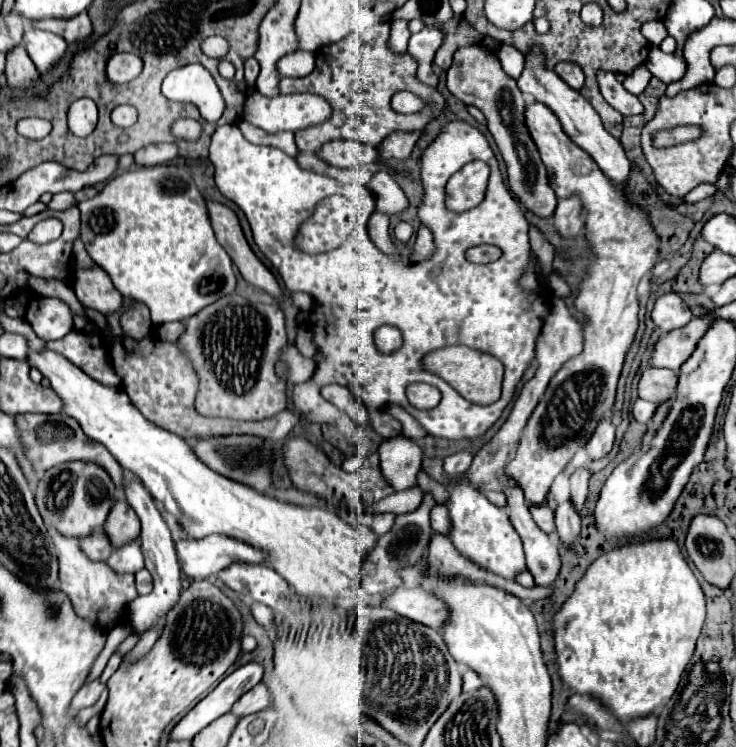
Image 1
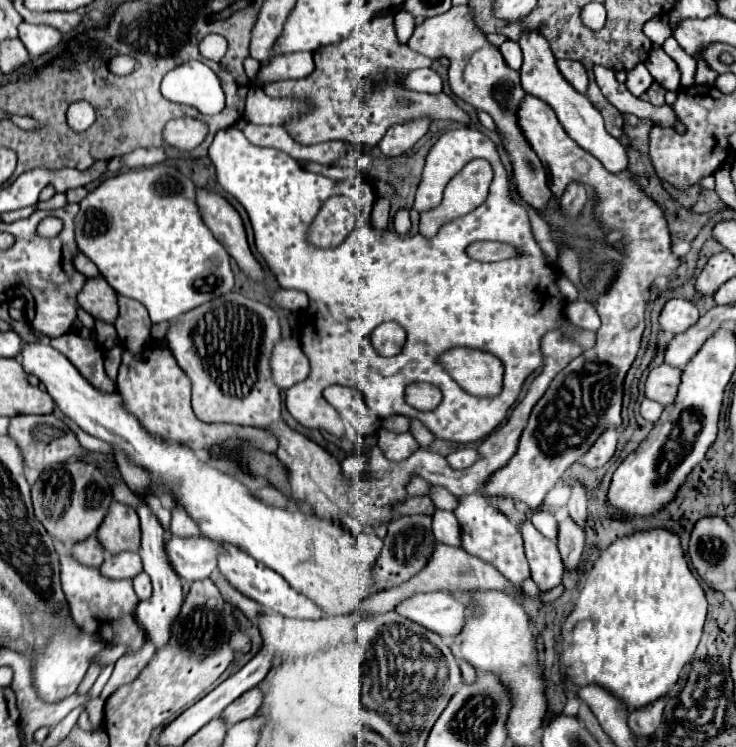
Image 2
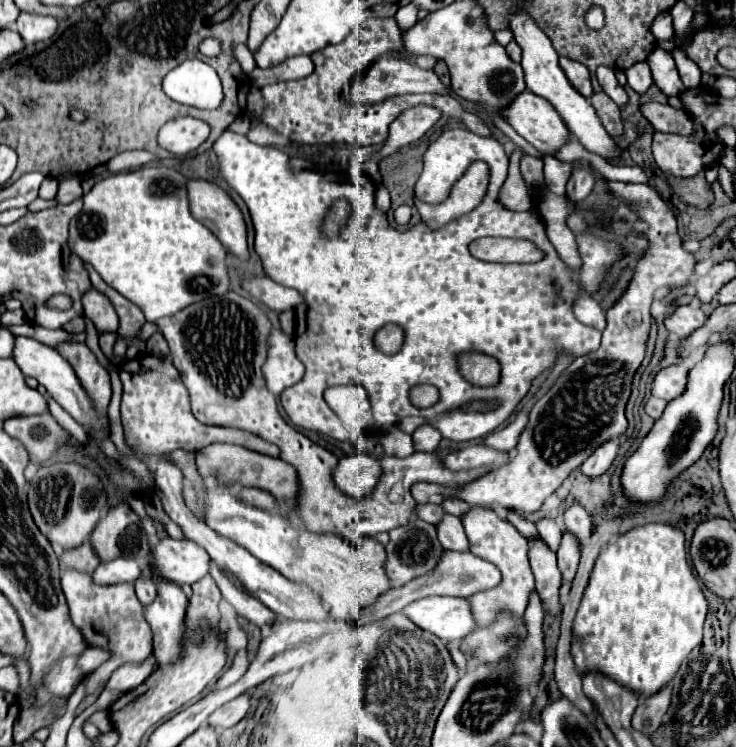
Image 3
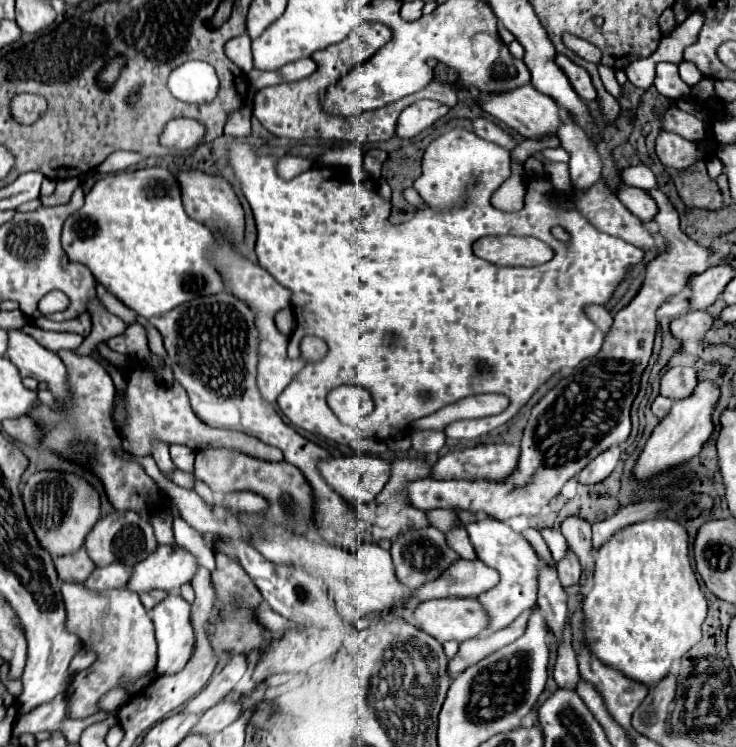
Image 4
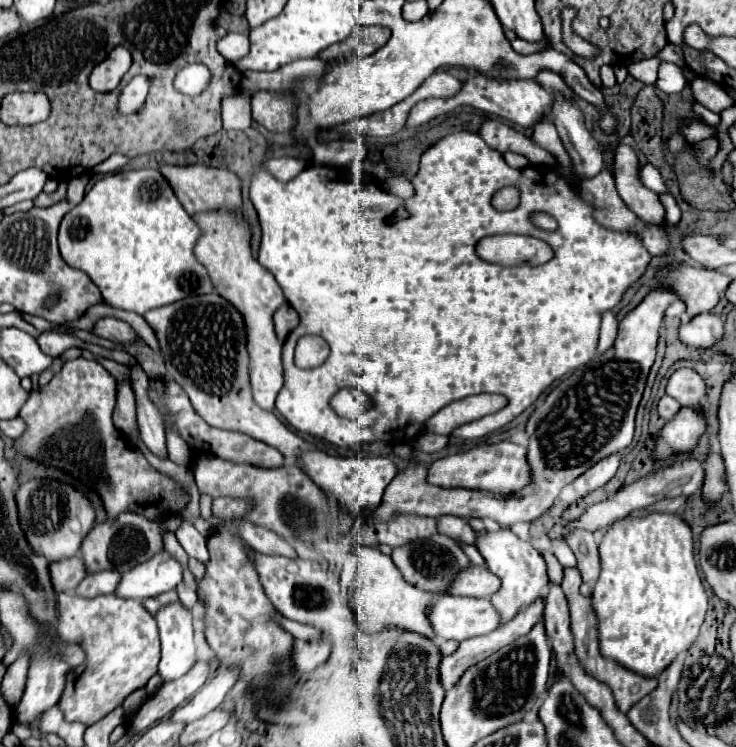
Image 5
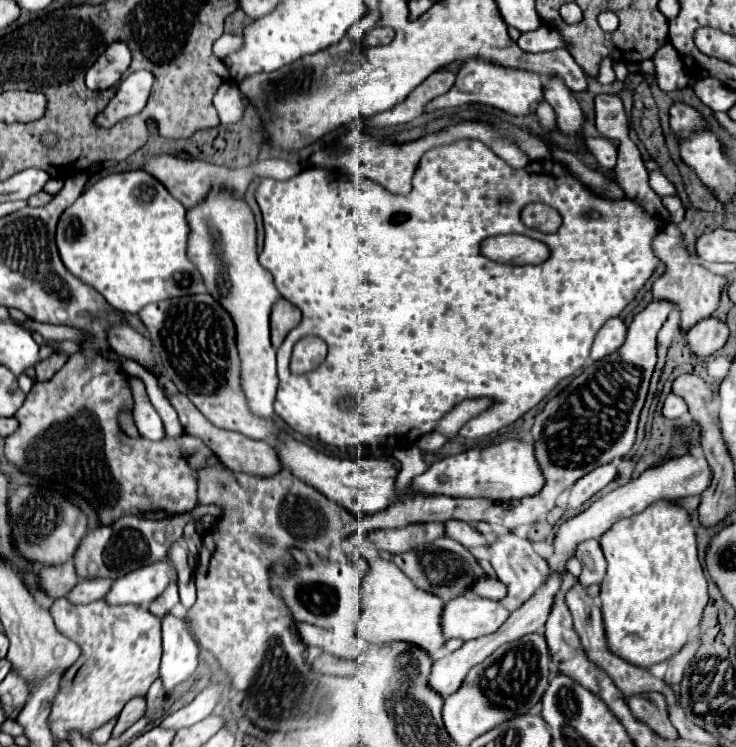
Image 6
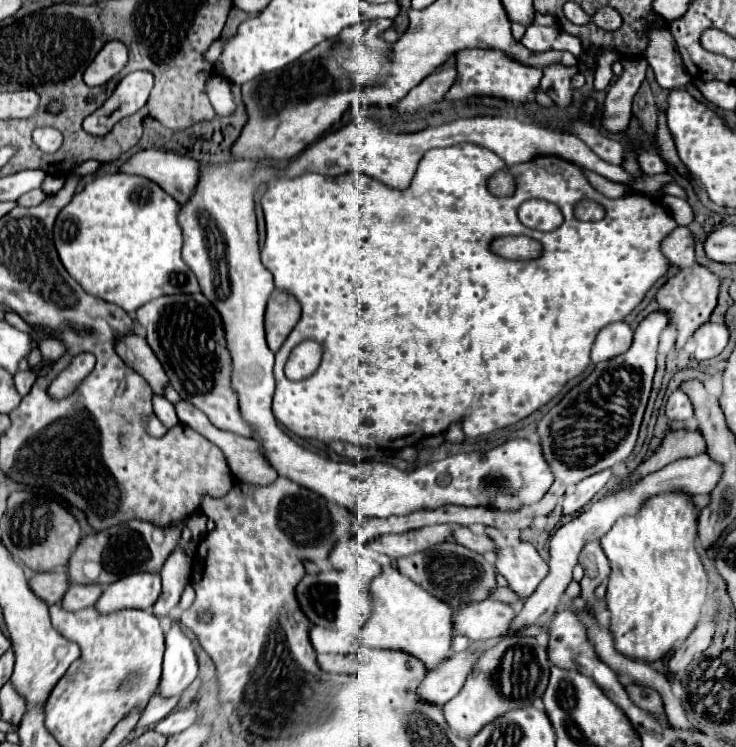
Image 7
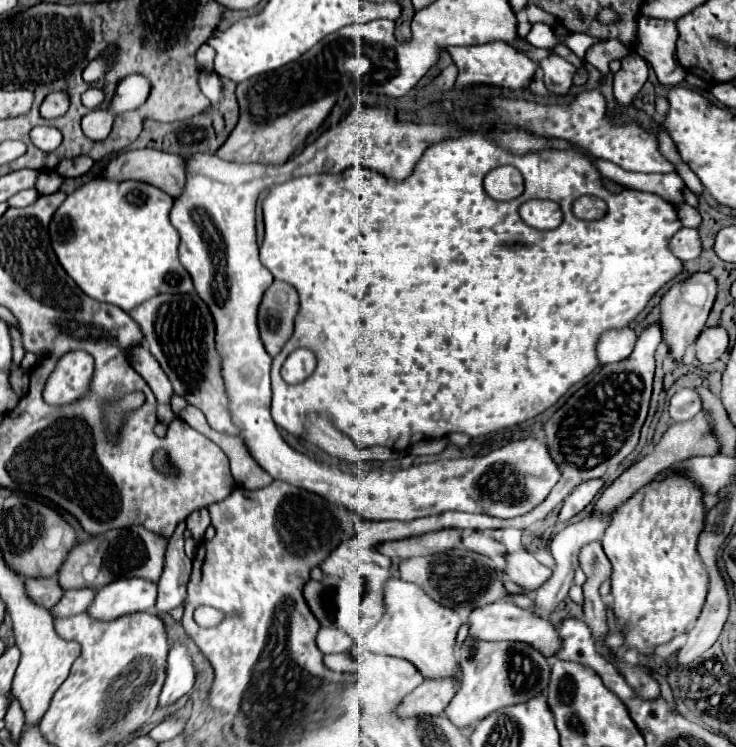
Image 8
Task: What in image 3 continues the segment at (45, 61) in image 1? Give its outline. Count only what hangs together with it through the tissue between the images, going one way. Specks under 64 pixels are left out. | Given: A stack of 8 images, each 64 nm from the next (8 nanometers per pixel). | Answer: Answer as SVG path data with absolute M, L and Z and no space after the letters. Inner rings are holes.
M20 12L18 20L16 20L16 30L24 38L24 42L50 40L56 34L56 28L58 28L58 22L54 16Z

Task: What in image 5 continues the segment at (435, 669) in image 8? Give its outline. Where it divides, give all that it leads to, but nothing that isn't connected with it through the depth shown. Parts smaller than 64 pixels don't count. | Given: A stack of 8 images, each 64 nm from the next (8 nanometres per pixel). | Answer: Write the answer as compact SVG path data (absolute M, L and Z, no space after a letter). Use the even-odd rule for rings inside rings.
M364 548L364 558L362 556L358 558L358 570L352 588L352 608L356 612L360 632L378 634L388 628L398 628L434 640L436 634L428 620L428 610L432 602L434 602L434 594L410 586L390 556L384 556L378 548Z

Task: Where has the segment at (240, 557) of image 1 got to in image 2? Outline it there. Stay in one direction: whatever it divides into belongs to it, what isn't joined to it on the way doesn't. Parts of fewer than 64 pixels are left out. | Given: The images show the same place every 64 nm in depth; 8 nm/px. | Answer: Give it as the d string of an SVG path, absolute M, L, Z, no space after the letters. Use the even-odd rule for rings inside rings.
M168 536L164 550L172 570L186 582L204 580L216 570L218 548L212 540Z

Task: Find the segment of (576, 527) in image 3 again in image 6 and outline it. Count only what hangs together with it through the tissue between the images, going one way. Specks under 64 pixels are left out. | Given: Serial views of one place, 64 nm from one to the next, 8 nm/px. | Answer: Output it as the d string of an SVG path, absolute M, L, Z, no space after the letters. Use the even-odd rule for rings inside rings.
M586 540L576 550L576 558L582 562L582 574L580 584L588 588L590 584L600 584L606 574L606 558L602 554L602 548L598 540Z

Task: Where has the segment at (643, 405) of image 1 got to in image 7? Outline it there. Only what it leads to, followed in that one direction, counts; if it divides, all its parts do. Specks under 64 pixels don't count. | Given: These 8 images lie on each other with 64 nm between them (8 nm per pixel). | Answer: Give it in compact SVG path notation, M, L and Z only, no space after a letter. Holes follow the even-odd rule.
M676 390L668 402L666 402L666 416L670 420L690 420L694 416L694 408L692 408L692 402L688 398L688 394Z

